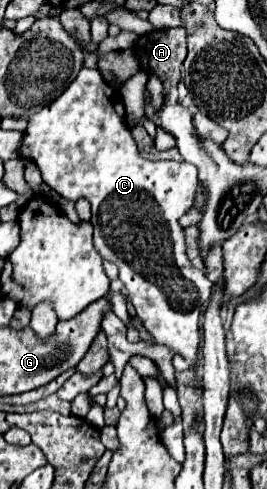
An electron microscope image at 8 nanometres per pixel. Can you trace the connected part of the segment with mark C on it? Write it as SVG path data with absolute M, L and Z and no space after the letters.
M81 69L75 81L61 95L63 97L28 119L20 149L21 157L33 159L43 181L65 199L77 201L79 197L85 197L91 203L91 223L95 227L93 245L103 259L119 267L119 279L125 283L127 297L133 303L137 317L143 321L155 343L185 357L191 363L191 369L199 371L199 317L201 305L207 301L213 283L187 259L183 227L179 225L179 217L193 205L197 191L197 169L191 163L143 159L131 131L127 125L123 127L125 111L119 93L105 83L97 69Z

